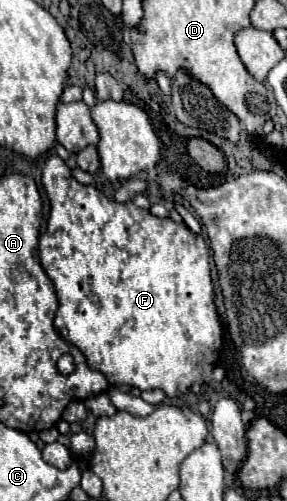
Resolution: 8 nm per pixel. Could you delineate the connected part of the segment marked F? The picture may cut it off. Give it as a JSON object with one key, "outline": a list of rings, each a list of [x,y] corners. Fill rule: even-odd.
{"outline":[[[48,152],[44,156],[44,164],[42,164],[42,184],[46,188],[46,194],[50,198],[50,218],[48,218],[48,228],[46,232],[40,236],[40,246],[38,246],[38,256],[42,262],[42,268],[46,270],[46,274],[50,276],[56,296],[58,296],[58,310],[54,316],[54,328],[58,330],[60,338],[64,338],[66,342],[74,344],[84,356],[86,356],[86,364],[92,370],[102,372],[110,386],[134,386],[140,390],[164,390],[164,394],[168,398],[180,398],[186,396],[190,392],[192,384],[210,384],[212,382],[212,370],[216,366],[218,360],[218,352],[222,348],[222,322],[216,310],[216,294],[214,294],[214,286],[212,286],[212,276],[210,276],[210,254],[208,254],[208,246],[204,242],[204,238],[200,234],[194,234],[192,230],[188,230],[184,224],[178,224],[170,218],[156,218],[152,216],[148,210],[138,208],[134,202],[114,202],[110,198],[106,198],[102,192],[98,192],[94,186],[84,186],[80,184],[70,168],[66,166],[66,162],[56,154],[56,152]],[[92,296],[98,296],[98,302],[92,300]]]}

